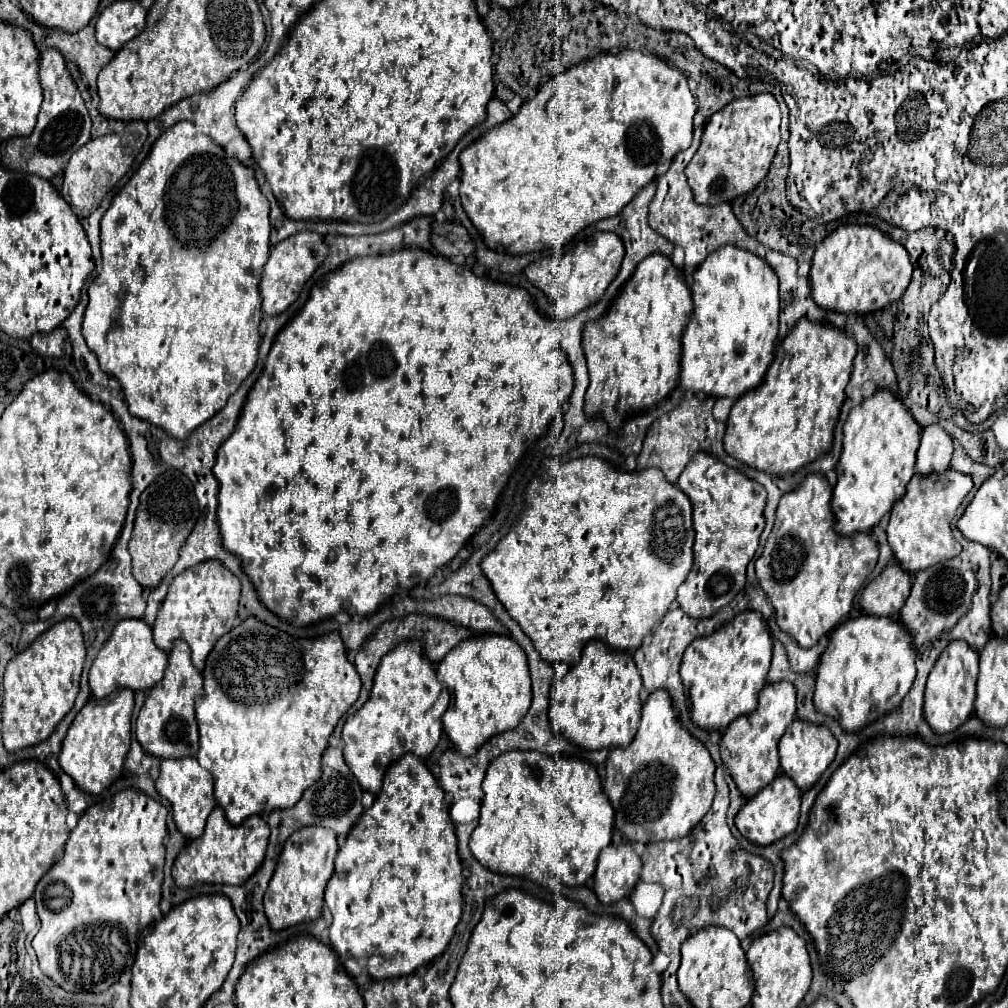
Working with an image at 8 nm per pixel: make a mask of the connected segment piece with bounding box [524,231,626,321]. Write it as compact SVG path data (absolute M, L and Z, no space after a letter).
M598 231L588 241L578 243L572 251L568 251L560 257L551 256L533 262L524 269L524 275L540 291L544 291L550 299L556 301L554 315L558 321L564 321L564 319L576 315L578 311L586 309L588 305L596 303L604 295L606 287L612 283L612 279L620 271L624 253L626 251L624 251L622 239L618 239L618 235L614 235L610 231L608 233Z

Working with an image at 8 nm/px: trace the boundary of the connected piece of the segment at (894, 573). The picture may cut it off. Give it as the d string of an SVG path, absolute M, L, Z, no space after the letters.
M892 561L874 581L866 585L860 595L860 605L868 615L896 619L902 603L906 603L910 595L910 587L910 573L906 573L896 561Z

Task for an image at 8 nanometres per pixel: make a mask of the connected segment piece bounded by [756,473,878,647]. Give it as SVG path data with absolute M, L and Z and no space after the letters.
M818 473L808 475L798 489L782 495L776 509L776 523L764 547L764 555L760 555L760 561L756 561L756 575L776 611L778 627L782 627L782 631L794 637L800 647L816 645L820 637L830 633L848 617L856 593L866 583L866 577L874 571L878 561L878 547L870 533L838 535L834 531L830 499L832 487L826 477Z

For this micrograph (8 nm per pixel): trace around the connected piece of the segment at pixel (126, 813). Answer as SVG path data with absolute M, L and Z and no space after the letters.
M124 789L116 793L112 801L88 807L70 833L60 859L36 885L36 907L42 927L32 939L32 947L38 955L40 969L64 991L106 991L132 967L138 935L144 927L163 917L158 903L161 901L166 813L162 803L134 789Z

